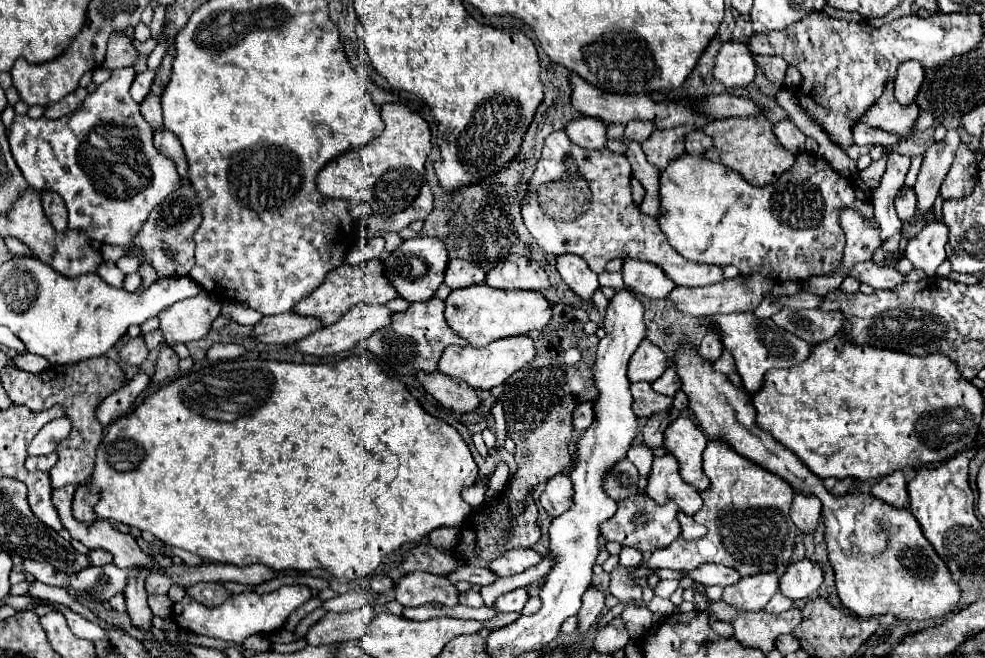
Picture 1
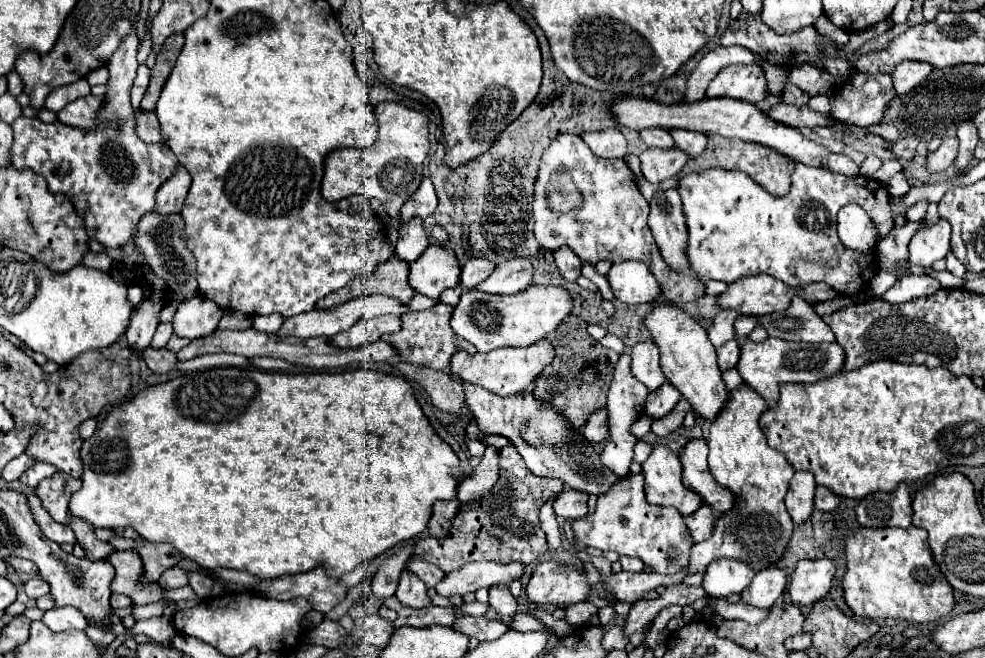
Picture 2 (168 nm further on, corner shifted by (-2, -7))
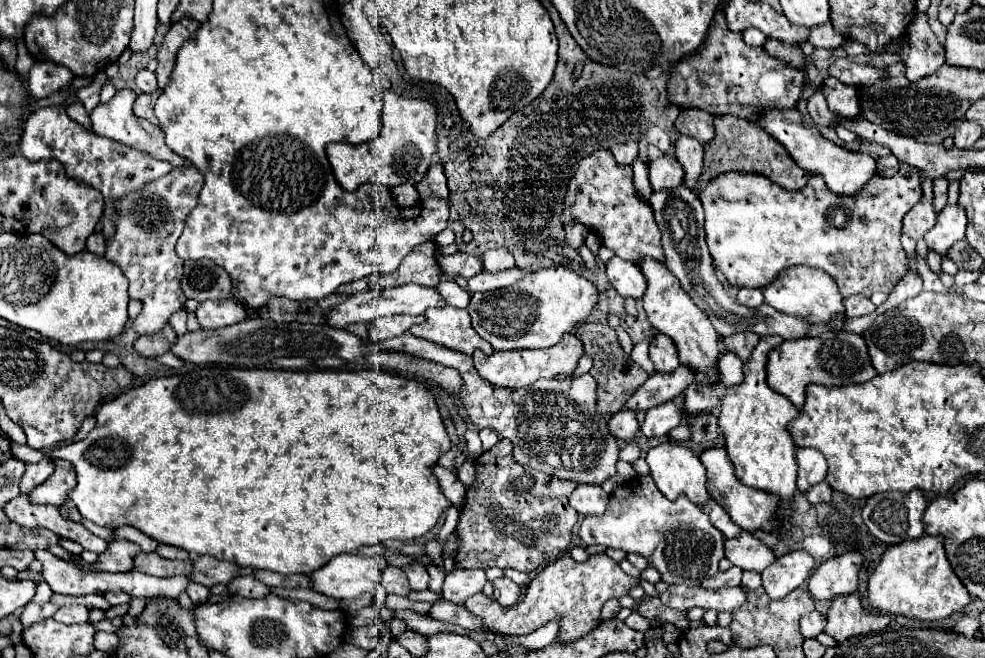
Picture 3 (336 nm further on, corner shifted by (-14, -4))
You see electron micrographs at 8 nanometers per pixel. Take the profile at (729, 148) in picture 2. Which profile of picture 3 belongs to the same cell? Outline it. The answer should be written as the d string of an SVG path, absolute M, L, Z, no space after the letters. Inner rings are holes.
M726 114L726 116L716 116L714 126L716 126L716 138L704 146L704 170L700 174L702 188L708 184L712 176L720 172L732 172L732 170L764 174L784 190L800 190L806 184L810 174L800 166L796 166L796 162L790 158L790 154L780 142L776 142L770 134L754 126L752 122Z

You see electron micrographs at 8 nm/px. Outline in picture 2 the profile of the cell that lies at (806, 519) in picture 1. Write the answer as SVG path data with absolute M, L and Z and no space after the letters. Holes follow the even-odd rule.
M794 471L794 477L790 479L788 493L786 493L786 509L794 523L804 523L810 519L814 505L812 505L812 495L814 495L814 475L810 471Z

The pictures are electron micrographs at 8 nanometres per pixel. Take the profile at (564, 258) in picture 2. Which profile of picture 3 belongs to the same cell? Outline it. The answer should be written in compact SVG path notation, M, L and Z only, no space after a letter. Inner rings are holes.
M578 222L566 224L564 230L566 230L566 242L568 242L576 252L580 252L580 248L582 248L586 236L588 236L588 230L586 230L582 224L578 224Z

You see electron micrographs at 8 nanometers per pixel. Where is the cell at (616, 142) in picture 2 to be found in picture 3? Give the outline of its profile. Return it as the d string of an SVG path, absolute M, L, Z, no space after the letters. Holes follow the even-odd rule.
M634 140L622 142L622 144L614 144L610 148L610 152L614 154L618 164L632 164L632 160L638 156L638 144Z

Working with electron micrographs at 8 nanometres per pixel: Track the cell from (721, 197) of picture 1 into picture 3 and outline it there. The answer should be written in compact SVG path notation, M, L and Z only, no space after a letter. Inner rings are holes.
M728 172L718 174L706 188L700 190L700 200L706 212L706 242L714 258L714 266L738 288L762 288L776 274L790 266L810 266L828 272L844 298L852 294L872 296L874 292L890 294L898 280L906 274L906 254L900 244L902 220L906 212L922 198L918 176L872 176L856 194L832 194L824 186L824 178L810 174L808 184L798 192L788 192L764 178L762 174Z

